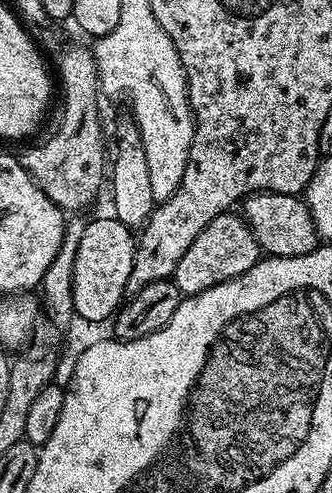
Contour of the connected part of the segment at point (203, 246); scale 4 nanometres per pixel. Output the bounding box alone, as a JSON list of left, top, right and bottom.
[171,210,263,297]

